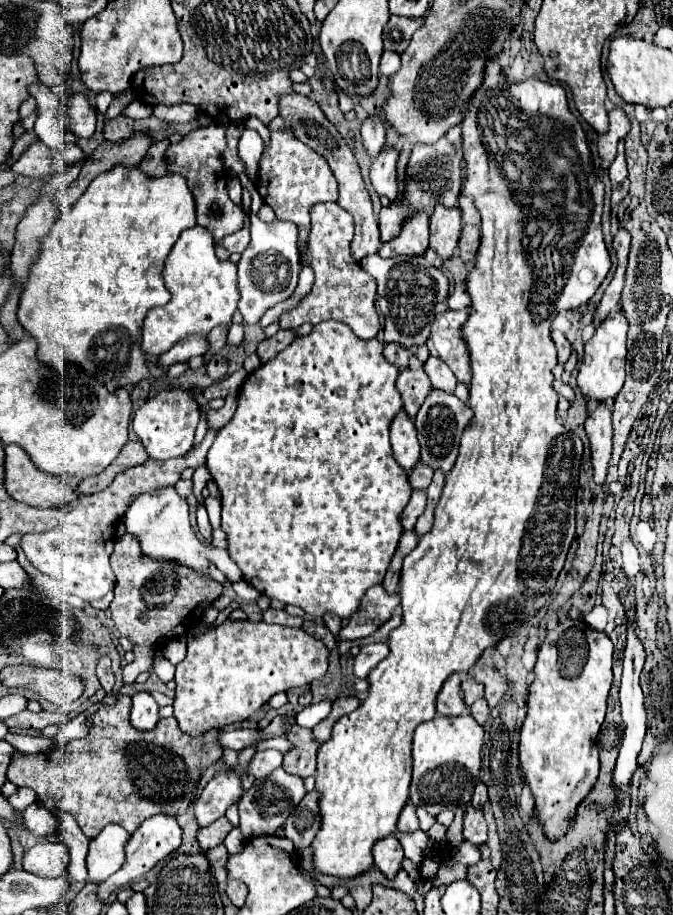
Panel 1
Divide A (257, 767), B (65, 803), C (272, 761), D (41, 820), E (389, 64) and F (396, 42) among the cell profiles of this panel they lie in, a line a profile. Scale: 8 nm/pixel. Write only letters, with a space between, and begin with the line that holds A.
A C
B
D
E
F

